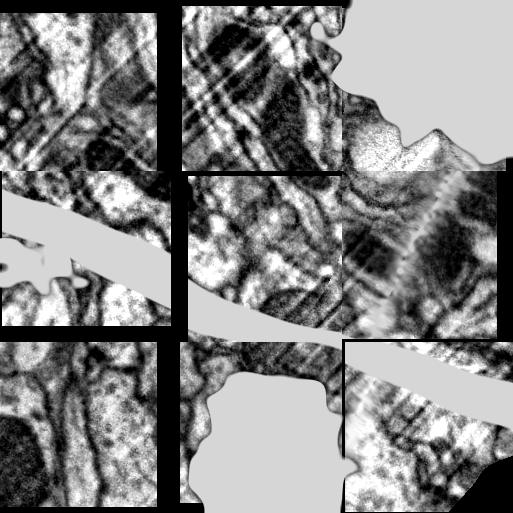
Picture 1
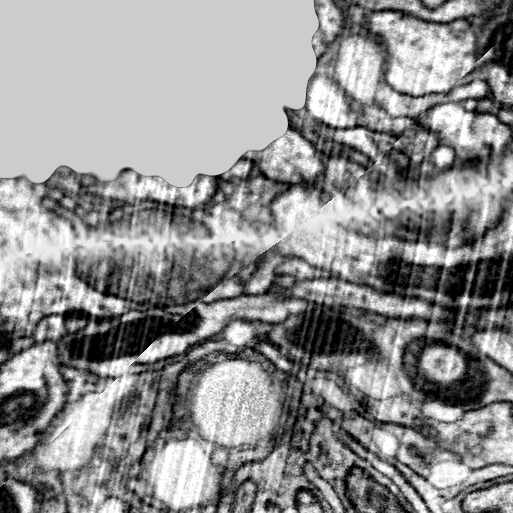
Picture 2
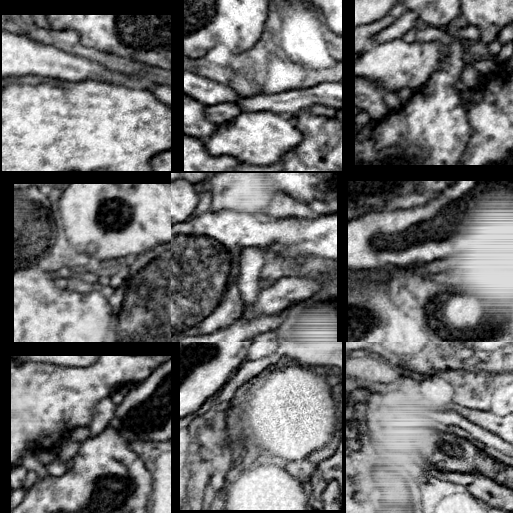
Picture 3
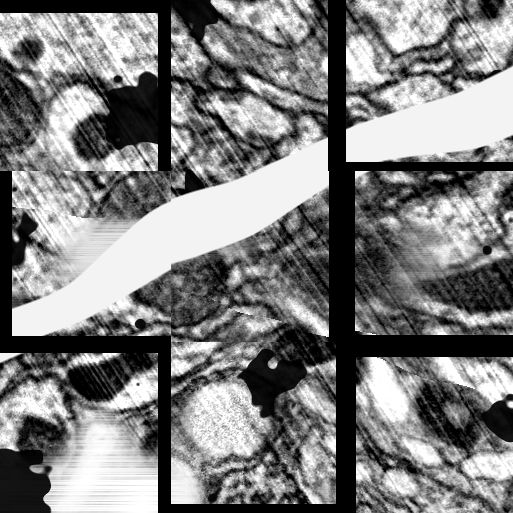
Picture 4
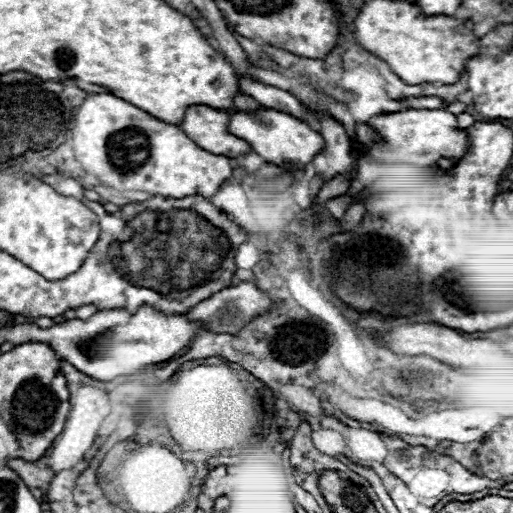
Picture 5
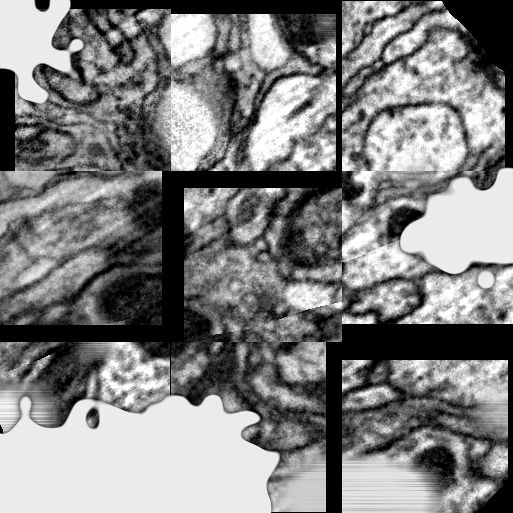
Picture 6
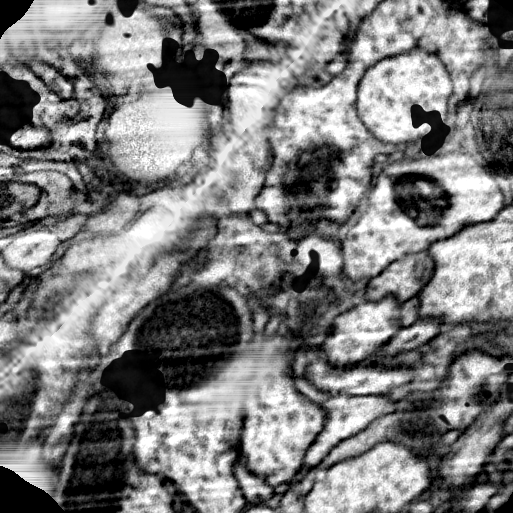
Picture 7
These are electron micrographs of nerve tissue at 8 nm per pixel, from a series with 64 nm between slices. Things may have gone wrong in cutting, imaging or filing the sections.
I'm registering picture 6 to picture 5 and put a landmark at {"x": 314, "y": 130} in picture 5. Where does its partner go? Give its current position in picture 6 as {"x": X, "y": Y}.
{"x": 289, "y": 385}

